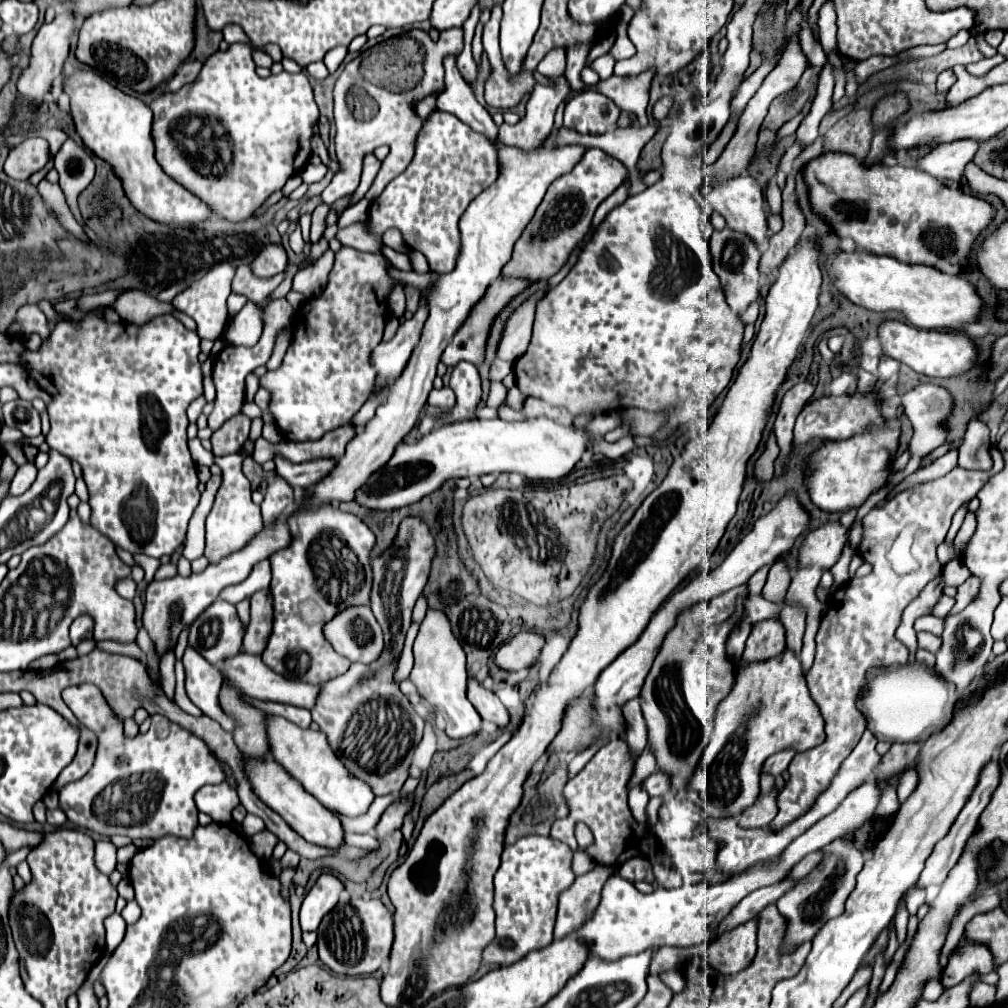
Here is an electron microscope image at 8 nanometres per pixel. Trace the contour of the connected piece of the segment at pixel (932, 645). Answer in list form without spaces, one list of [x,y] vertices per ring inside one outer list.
[[[918,633],[918,649],[926,649],[934,653],[938,651],[938,643],[942,643],[940,637],[934,637],[932,633]]]

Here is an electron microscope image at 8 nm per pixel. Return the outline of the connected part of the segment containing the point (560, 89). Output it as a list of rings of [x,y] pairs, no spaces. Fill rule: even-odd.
[[[564,75],[552,77],[552,85],[536,83],[536,87],[526,103],[526,115],[516,125],[500,127],[500,141],[520,149],[536,149],[544,143],[554,126],[554,116],[558,105],[572,91]]]

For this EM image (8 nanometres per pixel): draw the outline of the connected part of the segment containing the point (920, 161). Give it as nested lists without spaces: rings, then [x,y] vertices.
[[[970,139],[962,143],[948,143],[946,147],[936,147],[934,151],[918,157],[914,165],[936,179],[952,179],[960,181],[962,171],[968,161],[972,161],[978,143],[970,143]]]

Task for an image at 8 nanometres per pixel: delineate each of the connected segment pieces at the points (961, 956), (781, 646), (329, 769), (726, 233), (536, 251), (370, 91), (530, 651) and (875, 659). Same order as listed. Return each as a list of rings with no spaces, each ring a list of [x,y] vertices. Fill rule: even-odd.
[[[960,943],[962,949],[956,955],[950,955],[950,963],[948,967],[942,971],[942,983],[944,987],[952,987],[962,983],[966,977],[980,973],[980,975],[988,975],[992,971],[992,955],[988,951],[988,947],[984,945],[976,945],[976,943]]]
[[[768,619],[760,621],[752,627],[752,633],[746,641],[746,649],[740,657],[738,669],[746,667],[748,663],[758,663],[758,661],[768,661],[768,659],[778,659],[786,651],[786,641],[784,641],[784,627],[780,621]]]
[[[268,715],[266,719],[266,737],[270,739],[270,755],[274,761],[278,761],[300,785],[314,795],[324,807],[336,809],[342,815],[356,817],[366,813],[366,807],[370,807],[374,795],[366,783],[360,783],[358,777],[350,775],[342,761],[334,755],[330,749],[326,735],[322,731],[302,729],[294,723],[288,723],[286,719],[280,719],[276,715]]]
[[[724,227],[722,231],[712,231],[710,253],[714,259],[714,271],[722,281],[726,303],[730,305],[732,311],[744,313],[746,307],[758,299],[758,289],[760,289],[760,271],[758,271],[760,253],[756,243],[748,235]]]
[[[588,149],[582,161],[570,173],[558,177],[548,187],[544,201],[538,205],[532,221],[518,237],[512,259],[504,265],[500,275],[526,279],[532,285],[556,275],[568,261],[578,241],[582,241],[582,237],[588,233],[596,207],[606,197],[610,197],[628,177],[628,169],[618,159],[600,149]]]
[[[458,29],[442,31],[438,41],[432,41],[424,31],[408,31],[362,51],[362,55],[344,67],[334,87],[336,157],[340,171],[322,191],[326,205],[332,205],[336,199],[356,191],[364,155],[372,153],[380,145],[390,147],[392,163],[396,167],[392,169],[392,179],[404,171],[414,155],[414,141],[422,125],[422,119],[416,115],[416,105],[424,97],[444,91],[442,59],[446,55],[460,55],[462,47],[462,31]],[[386,87],[398,87],[398,91],[390,91]]]
[[[522,631],[510,643],[502,645],[496,651],[494,661],[498,667],[508,671],[518,671],[520,663],[524,663],[524,669],[530,669],[538,661],[542,647],[544,647],[544,639],[538,633]]]
[[[990,447],[990,457],[990,471],[954,467],[944,477],[908,487],[880,507],[874,507],[864,517],[864,537],[858,553],[872,563],[872,573],[862,579],[846,581],[830,595],[816,635],[816,661],[806,673],[810,695],[818,703],[826,721],[826,741],[822,747],[798,753],[794,763],[790,763],[790,781],[778,797],[780,811],[774,823],[770,823],[772,831],[784,829],[788,823],[804,815],[818,795],[826,791],[842,761],[858,745],[858,739],[866,729],[866,717],[858,711],[856,703],[862,697],[868,671],[906,665],[908,647],[894,637],[902,611],[932,579],[942,573],[936,547],[944,541],[952,515],[982,489],[990,475],[1002,469],[1002,455],[998,447]]]

